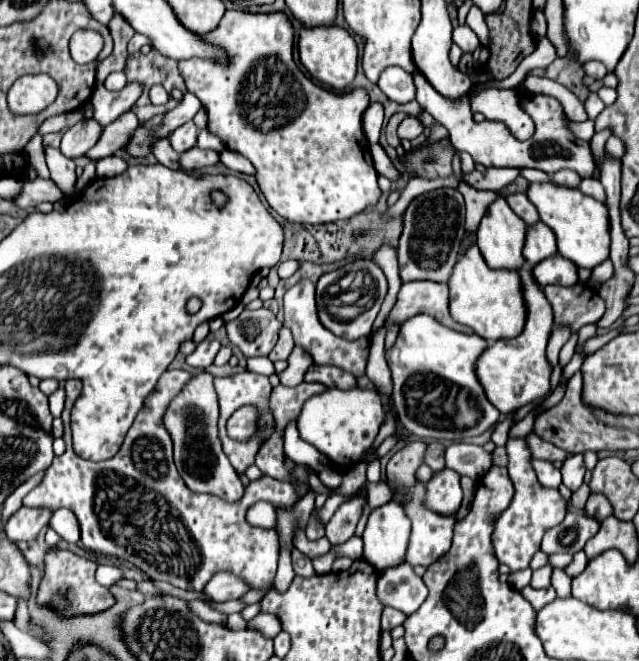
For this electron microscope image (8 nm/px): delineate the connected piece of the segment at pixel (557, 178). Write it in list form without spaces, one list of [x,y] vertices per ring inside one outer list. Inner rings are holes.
[[[560,170],[560,172],[556,172],[556,174],[552,176],[552,182],[562,184],[562,186],[570,186],[570,188],[578,188],[580,180],[582,180],[582,178],[580,178],[574,170]]]

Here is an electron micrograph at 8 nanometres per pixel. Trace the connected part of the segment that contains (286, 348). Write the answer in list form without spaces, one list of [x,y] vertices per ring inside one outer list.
[[[282,326],[282,330],[280,330],[280,338],[278,338],[278,344],[274,346],[274,350],[272,350],[272,354],[270,354],[270,360],[272,360],[272,362],[276,362],[276,360],[288,360],[292,348],[294,348],[292,334],[290,334],[288,328]]]

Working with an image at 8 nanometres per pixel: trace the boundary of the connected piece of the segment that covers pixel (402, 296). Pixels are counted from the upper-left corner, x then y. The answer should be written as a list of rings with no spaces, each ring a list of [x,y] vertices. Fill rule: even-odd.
[[[428,280],[402,284],[402,288],[398,292],[398,300],[396,300],[388,320],[402,324],[406,318],[412,318],[412,316],[424,314],[424,312],[434,316],[440,324],[444,324],[452,330],[458,330],[462,334],[474,334],[468,326],[462,326],[452,320],[452,316],[448,312],[448,286],[438,284],[438,282],[428,282]]]

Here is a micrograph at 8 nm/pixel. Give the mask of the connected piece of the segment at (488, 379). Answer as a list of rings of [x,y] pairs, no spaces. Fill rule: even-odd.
[[[524,266],[520,268],[520,282],[522,282],[522,294],[526,304],[526,324],[524,330],[510,340],[496,340],[490,344],[480,358],[476,360],[476,376],[478,382],[484,388],[486,398],[502,412],[510,414],[512,410],[518,410],[534,400],[546,398],[550,392],[550,364],[546,360],[546,344],[552,332],[552,308],[548,306],[548,300],[544,298],[544,292],[534,282],[532,272]]]

